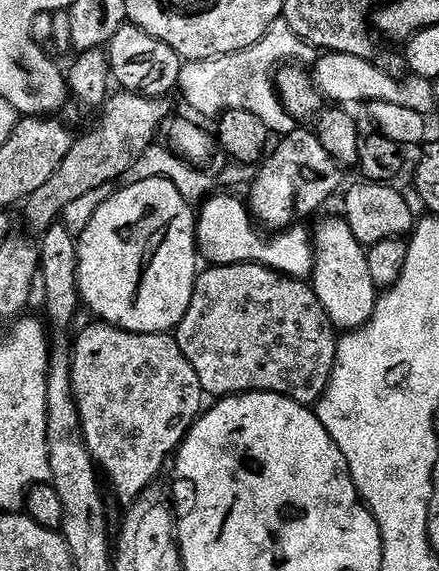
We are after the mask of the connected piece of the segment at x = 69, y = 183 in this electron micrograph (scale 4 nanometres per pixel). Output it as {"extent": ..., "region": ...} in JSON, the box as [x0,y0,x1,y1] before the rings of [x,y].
{"extent":[24,90,170,238],"region":[[[124,90],[116,94],[110,95],[100,109],[101,125],[86,136],[78,135],[71,150],[67,150],[67,158],[59,162],[59,170],[55,170],[51,179],[24,201],[25,224],[29,227],[27,232],[30,237],[41,238],[53,224],[62,219],[67,206],[77,198],[101,186],[116,185],[117,179],[131,171],[140,162],[141,155],[154,147],[157,131],[161,127],[162,131],[170,119],[170,101],[165,98],[152,100]]]}

